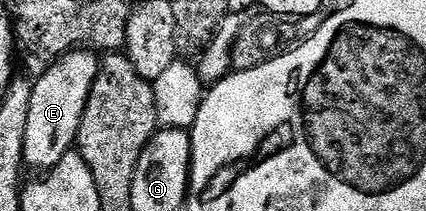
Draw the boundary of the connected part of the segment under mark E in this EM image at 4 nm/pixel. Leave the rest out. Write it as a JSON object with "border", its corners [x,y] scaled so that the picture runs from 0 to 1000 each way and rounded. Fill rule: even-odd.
{"border":[[[174,232],[160,261],[124,284],[77,393],[73,540],[63,550],[63,630],[54,630],[56,787],[87,810],[77,820],[115,815],[174,711],[185,592],[195,573],[195,517],[204,498],[214,403],[223,403],[232,313],[230,265],[190,237],[200,232]]]}

